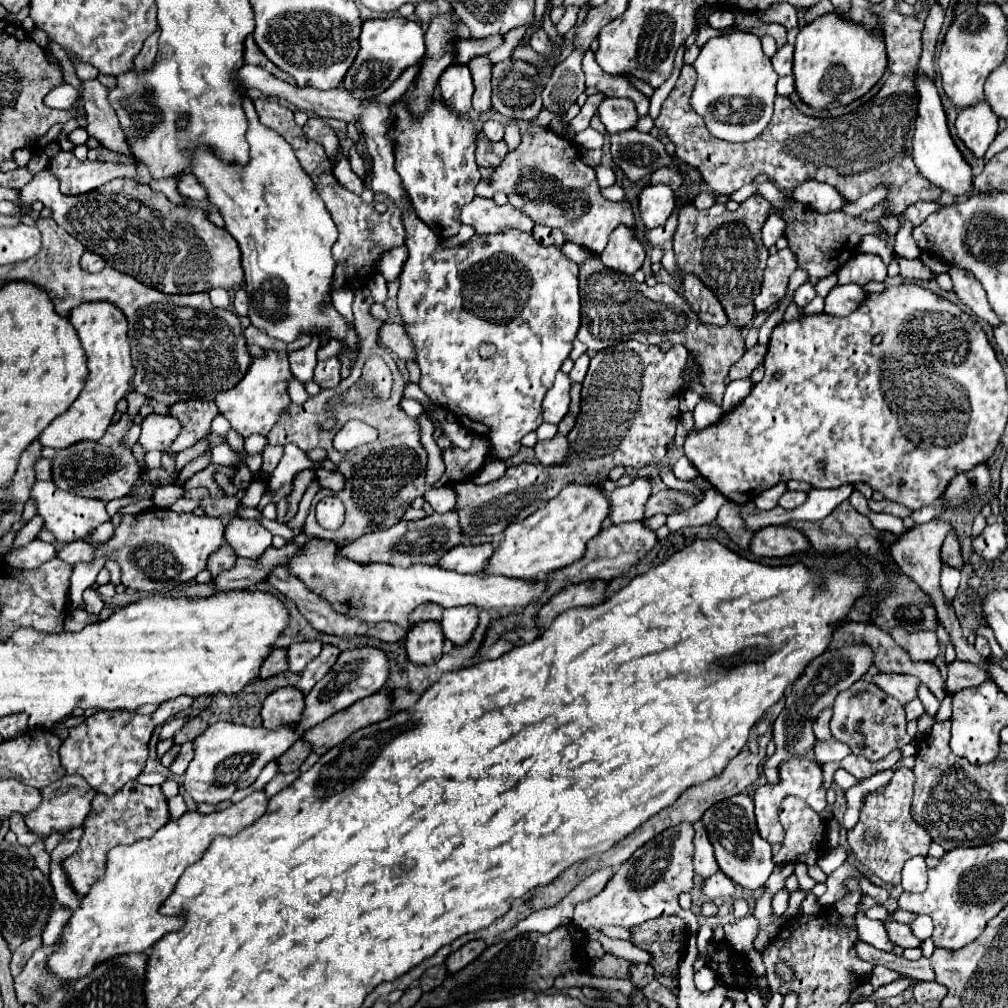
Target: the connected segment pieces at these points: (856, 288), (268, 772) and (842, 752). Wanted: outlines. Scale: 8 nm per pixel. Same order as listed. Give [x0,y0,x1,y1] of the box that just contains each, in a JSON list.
[[824,285,866,317],[252,759,280,789],[814,741,852,763]]

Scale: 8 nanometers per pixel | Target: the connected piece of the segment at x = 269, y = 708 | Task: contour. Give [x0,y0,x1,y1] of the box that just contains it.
[262,687,304,729]

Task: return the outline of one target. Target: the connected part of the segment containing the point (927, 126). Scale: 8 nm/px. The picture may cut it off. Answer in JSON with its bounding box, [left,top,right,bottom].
[914,75,972,197]

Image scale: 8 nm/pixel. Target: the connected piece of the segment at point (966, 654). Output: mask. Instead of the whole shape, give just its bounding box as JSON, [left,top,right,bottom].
[890,521,984,663]

